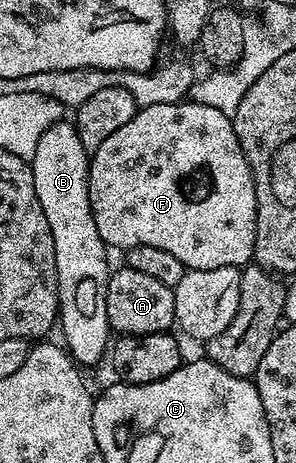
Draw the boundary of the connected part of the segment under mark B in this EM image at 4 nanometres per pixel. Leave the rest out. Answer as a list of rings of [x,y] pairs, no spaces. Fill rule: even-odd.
[[[61,122],[50,126],[46,134],[38,142],[38,150],[34,150],[31,158],[34,174],[34,194],[38,194],[38,203],[42,206],[42,214],[46,214],[46,222],[50,222],[50,234],[54,234],[54,262],[56,263],[56,293],[60,299],[58,313],[58,332],[64,335],[63,347],[77,365],[96,364],[105,359],[110,348],[110,329],[106,318],[106,290],[108,289],[109,249],[104,243],[102,234],[98,234],[98,226],[94,222],[94,214],[88,197],[88,161],[90,153],[82,146],[82,138],[78,138],[75,123]]]

